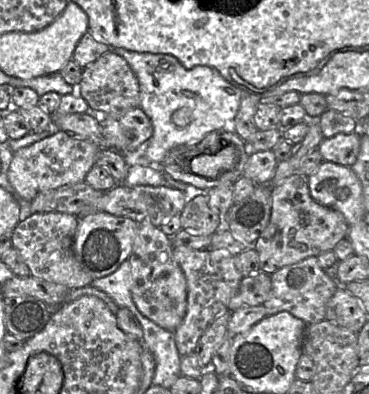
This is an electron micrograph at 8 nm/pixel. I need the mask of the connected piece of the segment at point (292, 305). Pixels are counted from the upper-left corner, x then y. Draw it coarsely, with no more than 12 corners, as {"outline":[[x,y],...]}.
{"outline":[[310,256],[271,274],[267,315],[326,319],[339,286]]}

